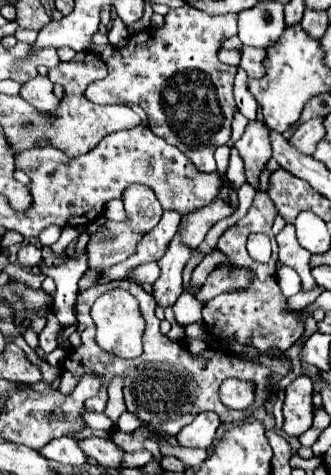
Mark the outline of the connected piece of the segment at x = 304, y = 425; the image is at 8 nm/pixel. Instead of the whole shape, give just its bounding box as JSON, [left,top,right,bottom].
[282,377,312,437]

